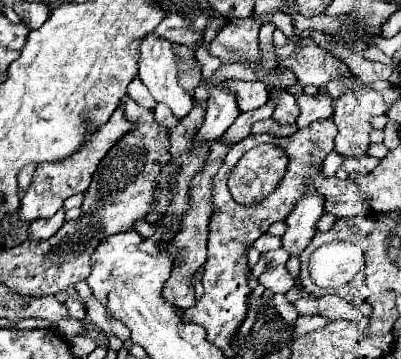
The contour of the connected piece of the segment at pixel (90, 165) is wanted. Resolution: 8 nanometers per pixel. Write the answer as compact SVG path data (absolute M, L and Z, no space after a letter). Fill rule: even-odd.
M120 106L104 126L100 126L98 130L88 130L86 142L84 142L84 146L80 146L80 150L76 150L76 154L72 154L72 156L68 156L64 160L58 160L58 162L42 162L42 164L38 164L36 172L32 176L32 182L30 182L24 198L20 200L20 220L34 222L38 218L52 218L62 208L62 202L66 198L88 190L90 180L92 180L100 160L130 130L132 130L132 122L128 122L124 118L124 108Z

